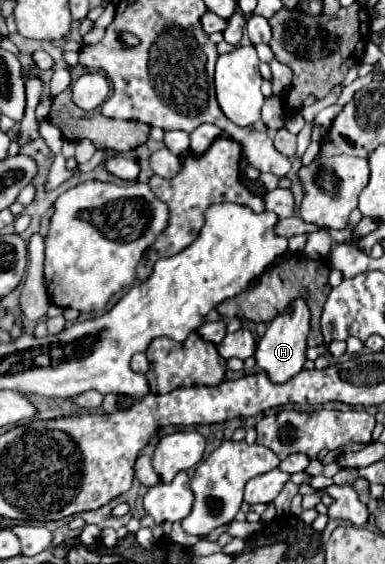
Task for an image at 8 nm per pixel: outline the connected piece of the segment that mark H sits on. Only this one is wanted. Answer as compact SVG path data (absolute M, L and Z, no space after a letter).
M296 298L288 304L284 312L280 312L270 324L266 334L262 336L258 348L256 348L256 362L260 368L264 368L272 382L284 384L294 374L298 374L306 362L306 338L310 332L310 310L304 298Z

